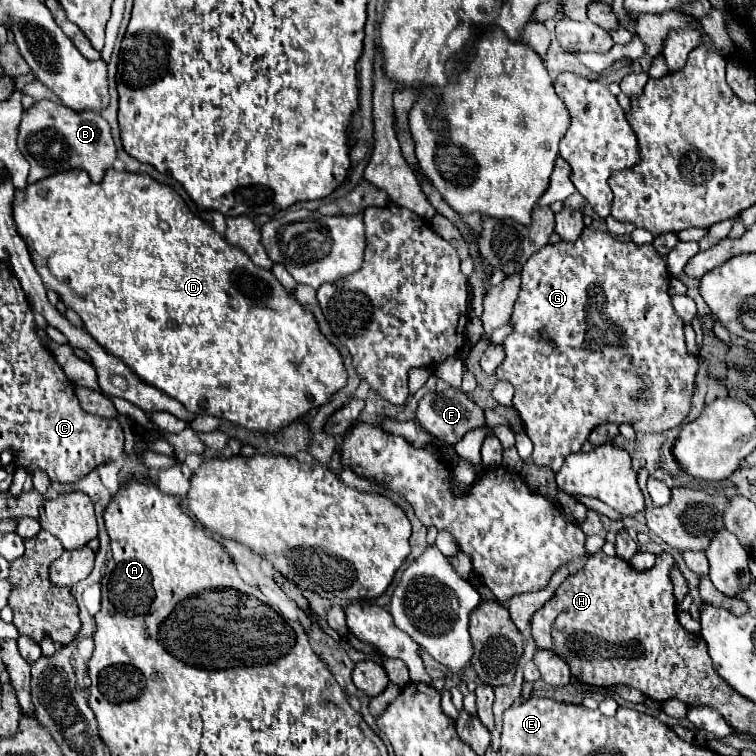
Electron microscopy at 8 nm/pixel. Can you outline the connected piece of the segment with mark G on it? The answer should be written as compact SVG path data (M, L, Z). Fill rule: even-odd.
M585 228L581 236L575 242L557 242L557 244L547 244L531 256L521 272L521 292L519 298L513 306L511 314L511 324L513 330L511 334L503 340L503 350L505 350L505 360L497 368L497 378L507 380L515 388L515 398L513 406L521 414L521 420L525 422L525 432L529 434L535 450L533 450L533 462L537 466L547 466L551 470L559 470L563 460L569 454L575 454L581 450L583 442L587 440L589 432L597 428L599 424L631 424L637 434L661 434L667 432L683 422L683 418L689 412L689 400L695 390L695 374L697 374L697 360L687 352L685 348L685 334L683 334L683 322L677 318L673 312L673 306L669 302L669 270L665 260L655 252L653 244L645 246L635 246L631 240L629 242L619 242L607 232L599 232L593 228Z

